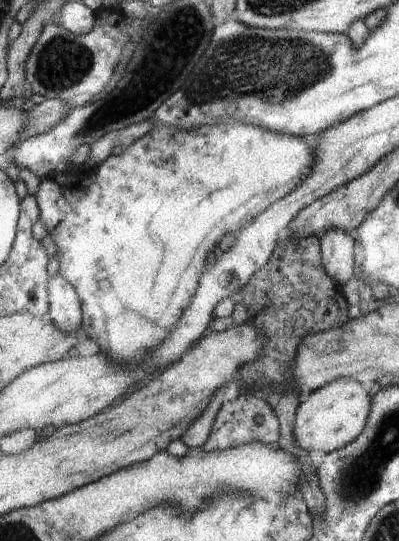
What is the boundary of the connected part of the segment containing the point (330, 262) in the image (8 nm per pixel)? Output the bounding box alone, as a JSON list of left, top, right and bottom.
[318,230,355,289]

